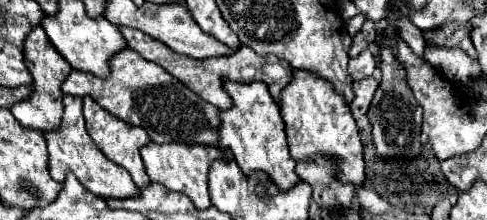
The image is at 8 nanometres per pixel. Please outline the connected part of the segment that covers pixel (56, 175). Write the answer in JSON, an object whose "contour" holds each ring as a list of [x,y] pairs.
{"contour":[[[63,96],[63,120],[57,130],[43,134],[47,140],[47,152],[49,152],[49,174],[55,182],[63,182],[65,174],[71,170],[77,180],[93,194],[103,198],[131,198],[137,194],[137,186],[115,162],[105,158],[105,154],[95,146],[91,136],[85,130],[85,120],[81,112],[81,98],[79,96]]]}

